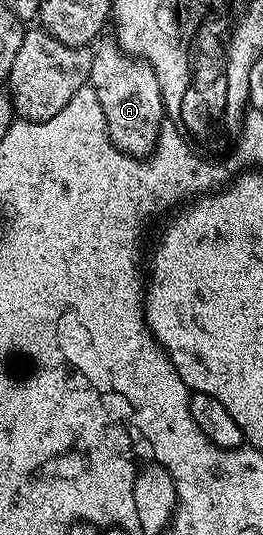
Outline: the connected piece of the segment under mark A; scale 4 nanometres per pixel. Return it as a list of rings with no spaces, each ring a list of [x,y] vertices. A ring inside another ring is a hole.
[[[98,38],[92,48],[93,60],[88,81],[88,86],[95,89],[95,97],[103,109],[105,131],[109,134],[109,140],[125,155],[134,157],[151,155],[157,148],[157,139],[161,136],[161,124],[166,118],[155,69],[151,69],[147,61],[127,54],[117,44],[116,38],[105,38]]]

